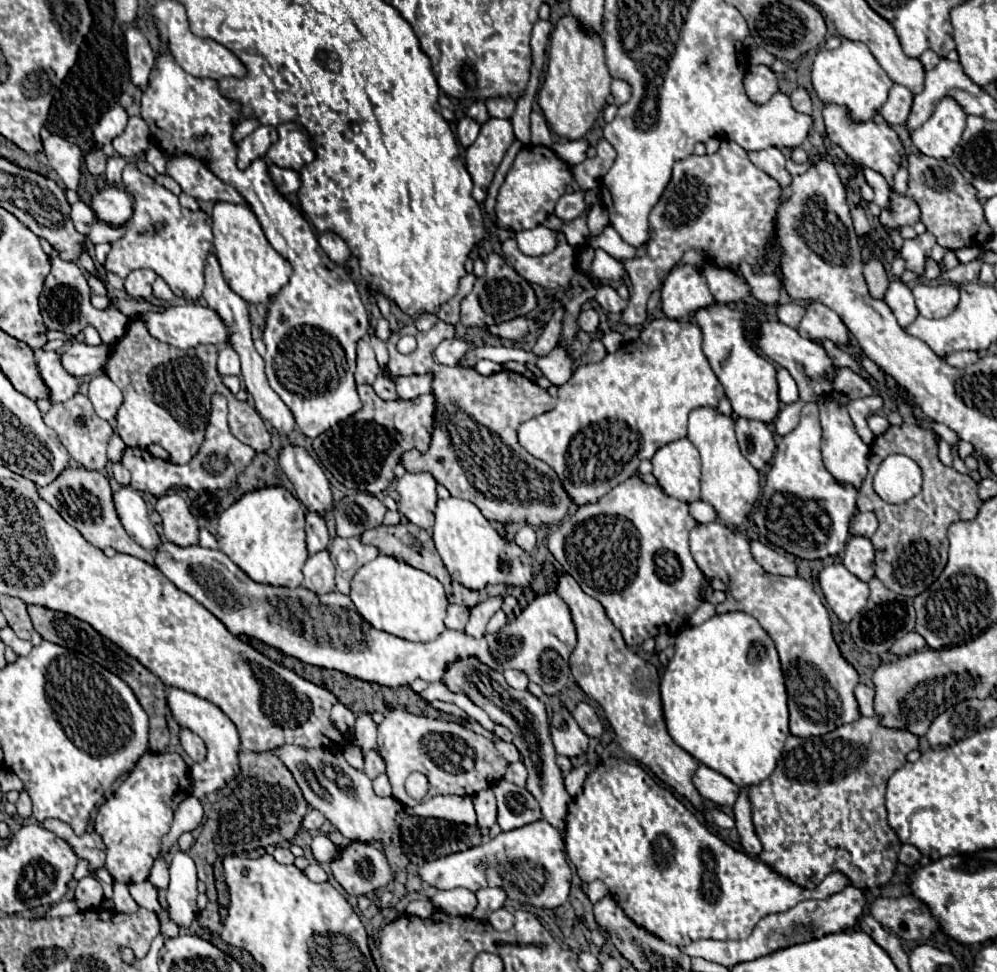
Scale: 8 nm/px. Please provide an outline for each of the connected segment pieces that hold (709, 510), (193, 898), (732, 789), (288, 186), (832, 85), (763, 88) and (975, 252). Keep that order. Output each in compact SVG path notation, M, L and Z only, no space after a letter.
M693 501L693 503L689 505L689 513L691 513L691 517L693 517L695 521L699 521L699 523L711 523L711 521L717 519L717 513L715 513L713 507L711 507L709 503L705 503L705 501Z
M177 851L169 865L171 881L167 887L167 917L179 927L189 927L197 917L197 873L193 859Z
M701 763L693 775L693 785L701 797L721 807L731 807L739 797L739 787L733 781Z
M269 163L269 171L271 171L271 177L273 177L273 183L277 185L277 189L283 195L289 195L289 193L297 193L299 191L301 181L299 181L299 173L297 171L283 169L283 167L277 167L273 163Z
M843 39L841 47L837 49L821 49L815 57L813 71L811 71L813 87L823 103L837 103L845 105L851 111L855 121L869 121L887 101L887 93L893 87L887 71L877 63L869 47L861 41Z
M751 65L745 75L745 91L755 103L765 103L779 91L775 73L765 65Z
M963 247L963 249L957 249L955 251L955 255L957 255L957 259L959 259L959 263L971 263L971 261L975 261L977 257L979 257L979 253L981 253L981 249L979 247Z

